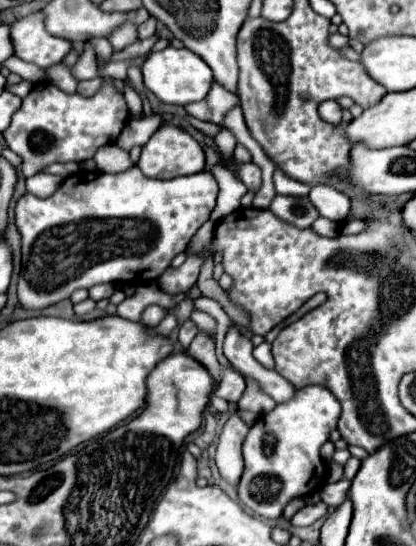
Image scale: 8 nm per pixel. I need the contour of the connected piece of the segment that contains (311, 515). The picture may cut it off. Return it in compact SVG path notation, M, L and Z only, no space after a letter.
M323 501L313 503L313 505L305 505L303 509L299 509L299 511L293 515L291 523L297 525L297 527L305 527L305 525L311 525L311 523L315 523L317 519L325 517L327 511L329 511L329 509L327 509L327 505L325 505Z

